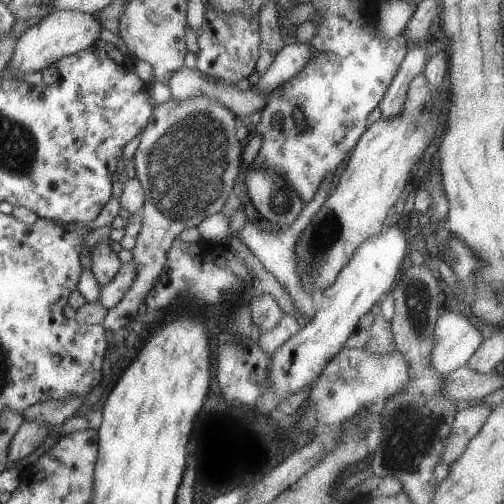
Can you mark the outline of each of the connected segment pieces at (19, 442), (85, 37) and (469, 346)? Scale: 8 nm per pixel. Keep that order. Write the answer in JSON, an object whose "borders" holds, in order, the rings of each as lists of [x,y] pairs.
{"borders":[[[[34,422],[21,423],[19,430],[9,441],[6,466],[14,466],[17,460],[33,452],[48,435],[49,429],[49,427],[42,427]]],[[[67,9],[53,11],[20,34],[15,50],[8,60],[8,73],[20,79],[25,73],[48,67],[62,56],[75,54],[100,38],[100,28],[99,20],[89,13]]],[[[444,306],[438,315],[430,352],[430,367],[444,377],[463,366],[483,342],[479,330],[471,324],[476,319],[451,312]]]]}

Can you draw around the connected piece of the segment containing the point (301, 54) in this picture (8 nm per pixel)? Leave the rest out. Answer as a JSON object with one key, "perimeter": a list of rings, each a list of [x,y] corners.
{"perimeter":[[[307,41],[300,44],[284,45],[274,56],[269,68],[260,75],[260,80],[255,88],[260,93],[269,93],[278,84],[289,80],[297,74],[312,59],[313,45]]]}

